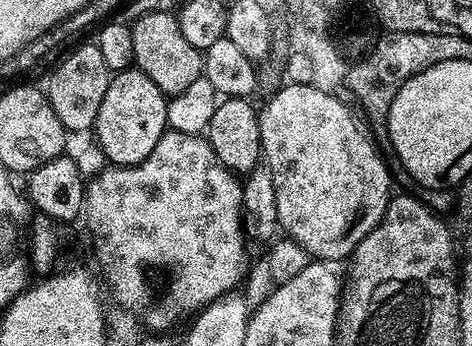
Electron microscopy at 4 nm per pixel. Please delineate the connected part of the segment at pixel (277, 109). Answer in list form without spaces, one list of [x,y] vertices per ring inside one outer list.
[[[285,84],[285,89],[280,89],[268,102],[260,114],[260,138],[262,139],[262,157],[268,166],[268,170],[274,175],[274,203],[278,203],[279,228],[292,240],[298,242],[307,251],[311,258],[322,260],[326,263],[349,258],[356,249],[357,243],[361,242],[381,222],[388,209],[392,198],[392,181],[390,173],[380,157],[375,145],[372,143],[373,136],[361,125],[358,125],[351,111],[336,97],[335,94],[319,91],[309,85]]]

